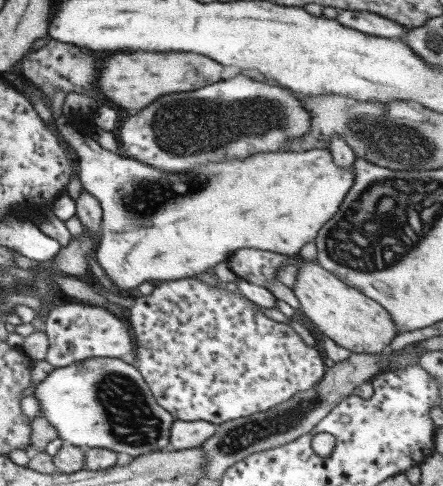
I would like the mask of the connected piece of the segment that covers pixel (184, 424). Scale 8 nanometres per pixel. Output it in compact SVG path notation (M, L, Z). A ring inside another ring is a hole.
M175 419L170 428L167 449L178 451L199 447L209 440L216 430L218 430L218 425L208 423L206 420L182 421Z

